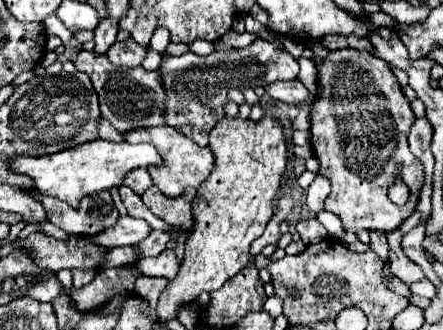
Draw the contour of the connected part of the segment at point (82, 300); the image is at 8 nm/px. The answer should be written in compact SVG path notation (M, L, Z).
M120 266L120 268L106 268L96 274L96 278L82 288L70 288L66 290L62 286L62 292L72 298L76 308L80 312L92 310L108 302L116 294L132 294L134 292L134 280L140 276L136 266Z

